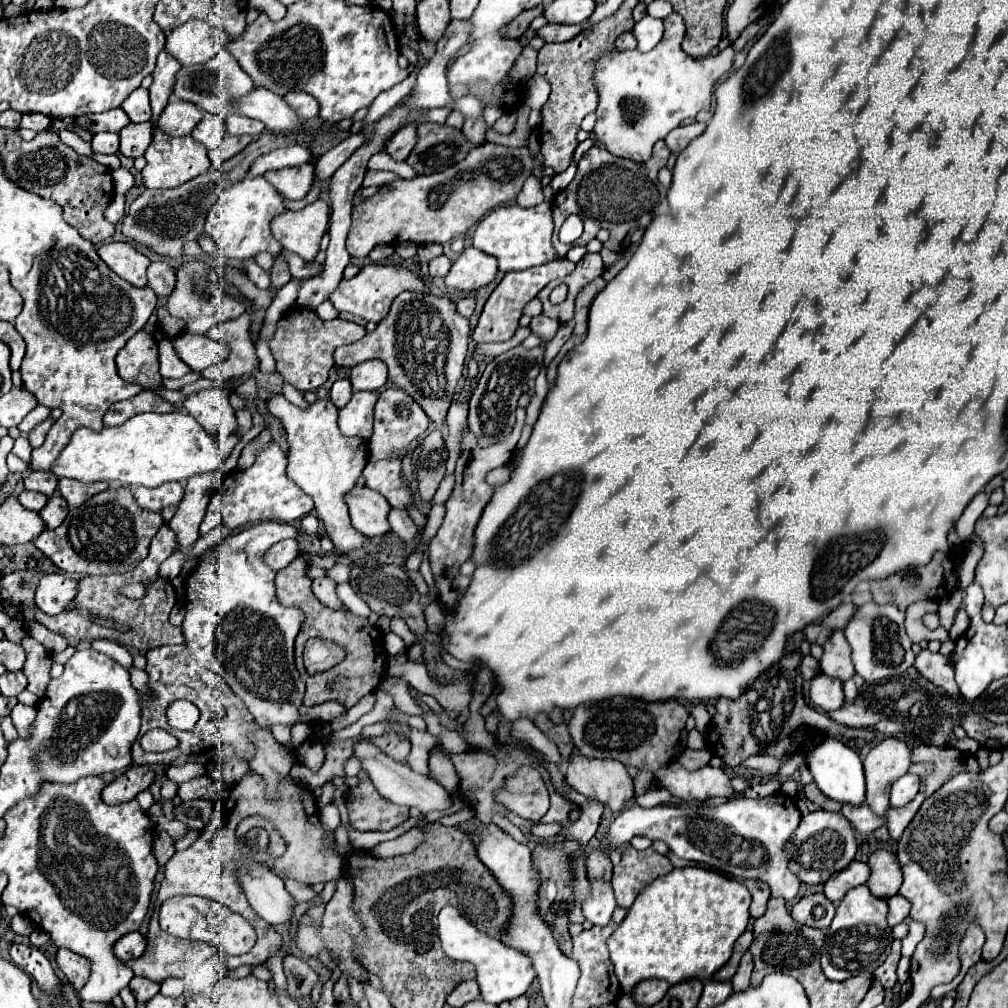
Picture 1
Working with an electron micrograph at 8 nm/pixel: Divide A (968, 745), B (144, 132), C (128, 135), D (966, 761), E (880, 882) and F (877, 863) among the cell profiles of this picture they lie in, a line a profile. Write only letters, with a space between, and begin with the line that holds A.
A
B C
D
E F

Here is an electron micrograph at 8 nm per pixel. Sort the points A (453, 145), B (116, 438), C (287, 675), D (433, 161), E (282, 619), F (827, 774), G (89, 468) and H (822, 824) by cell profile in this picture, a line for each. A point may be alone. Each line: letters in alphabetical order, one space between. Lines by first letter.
A D
B G
C E
F
H

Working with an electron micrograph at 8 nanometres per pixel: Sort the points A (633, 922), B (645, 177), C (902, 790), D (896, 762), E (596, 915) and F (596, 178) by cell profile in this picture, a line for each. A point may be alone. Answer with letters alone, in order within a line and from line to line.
A
B F
C
D
E

